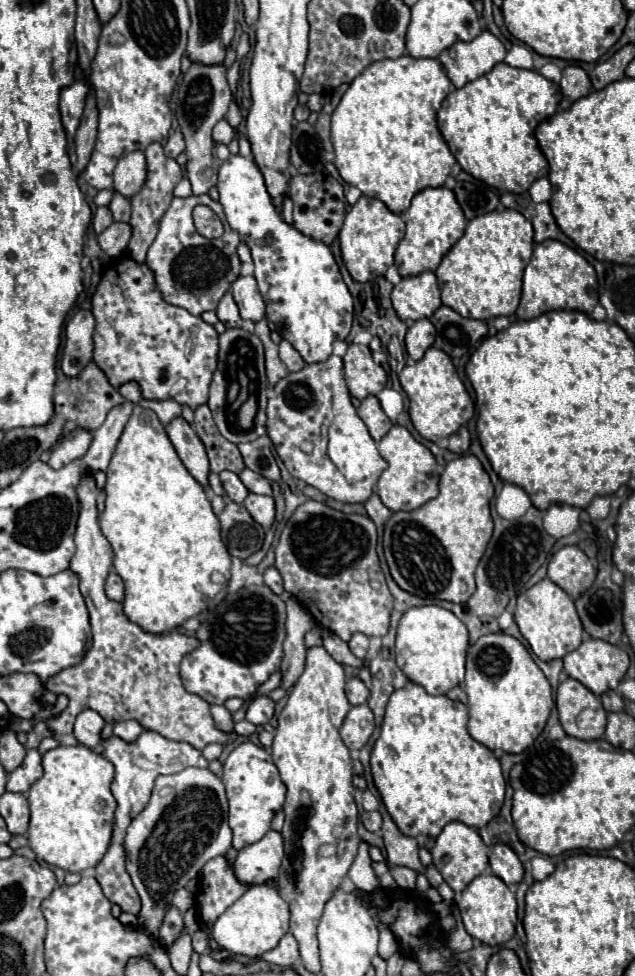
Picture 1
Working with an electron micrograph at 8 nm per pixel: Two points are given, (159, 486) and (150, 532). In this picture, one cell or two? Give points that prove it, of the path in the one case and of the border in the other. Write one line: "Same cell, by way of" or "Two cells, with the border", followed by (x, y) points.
Same cell, by way of (146, 507)

